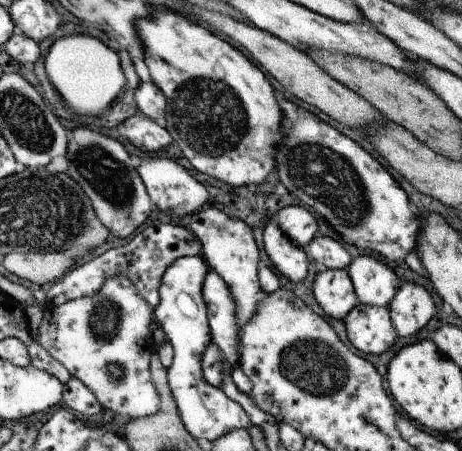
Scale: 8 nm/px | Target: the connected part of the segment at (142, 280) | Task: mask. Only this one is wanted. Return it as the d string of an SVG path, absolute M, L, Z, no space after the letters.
M174 221L170 224L159 226L147 226L143 232L139 232L129 244L107 250L102 256L97 256L83 266L67 272L60 280L57 280L44 296L48 305L61 305L72 299L94 296L102 288L105 280L114 275L124 275L132 281L141 297L155 308L159 305L159 288L162 284L163 274L167 268L179 258L201 255L202 245L189 230L186 223Z

